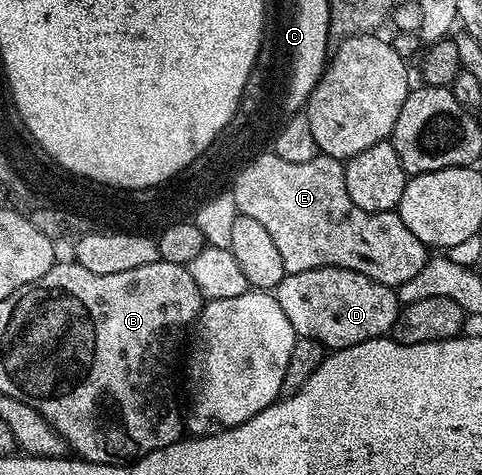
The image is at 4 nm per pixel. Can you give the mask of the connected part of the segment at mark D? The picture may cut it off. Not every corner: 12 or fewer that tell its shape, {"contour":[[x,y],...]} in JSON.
{"contour":[[336,267],[287,273],[295,334],[330,351],[387,336],[391,286]]}

